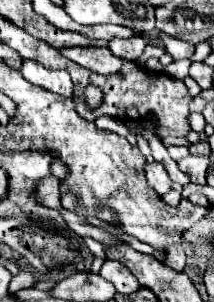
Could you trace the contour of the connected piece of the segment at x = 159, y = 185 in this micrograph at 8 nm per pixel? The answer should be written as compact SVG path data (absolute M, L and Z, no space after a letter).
M149 163L145 165L145 177L147 177L147 183L155 189L155 193L159 195L165 195L171 191L173 187L173 181L171 177L167 175L163 163Z

